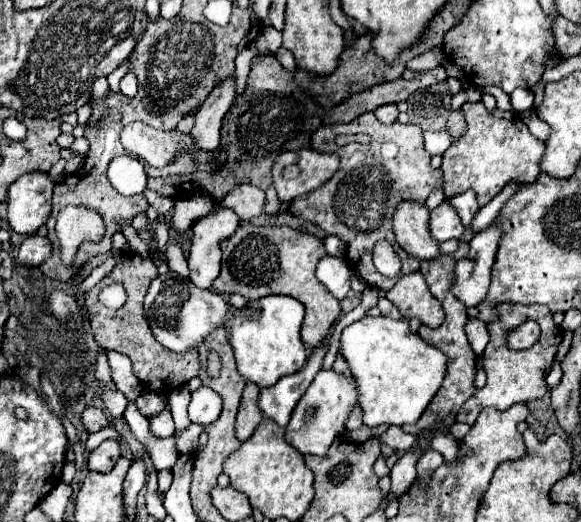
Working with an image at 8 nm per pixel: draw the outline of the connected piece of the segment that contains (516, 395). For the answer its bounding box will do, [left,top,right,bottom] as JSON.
[456,305,562,423]

